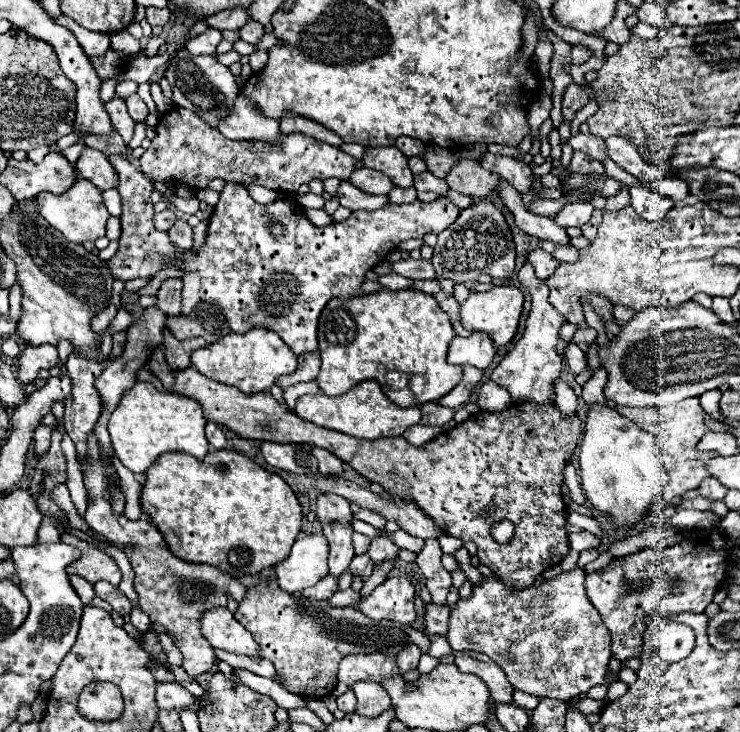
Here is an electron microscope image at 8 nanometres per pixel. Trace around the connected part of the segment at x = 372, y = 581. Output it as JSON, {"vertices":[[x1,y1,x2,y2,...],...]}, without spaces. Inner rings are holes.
{"vertices":[[375,569,375,571,373,571,373,575,363,583,361,599,365,599,365,597,367,597,367,593,371,593,379,583,383,583,383,581,387,579,387,573,389,573,389,569]]}

